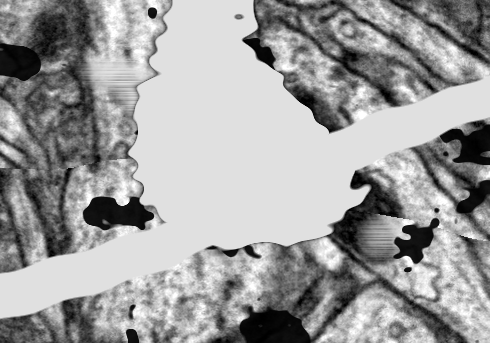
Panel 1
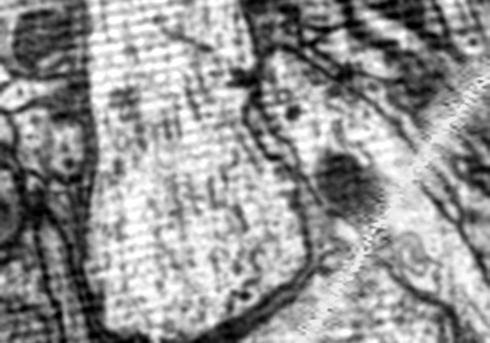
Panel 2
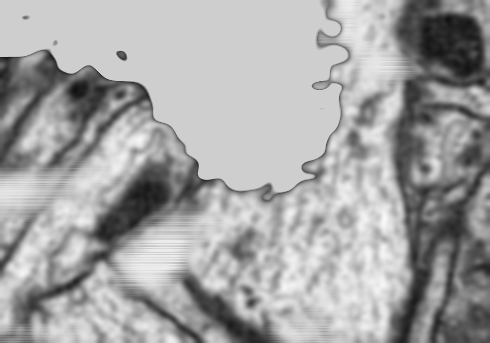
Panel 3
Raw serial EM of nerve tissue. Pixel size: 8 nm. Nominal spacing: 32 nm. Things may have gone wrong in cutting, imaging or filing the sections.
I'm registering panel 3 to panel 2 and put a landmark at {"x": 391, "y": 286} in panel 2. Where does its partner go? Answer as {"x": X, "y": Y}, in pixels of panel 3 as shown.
{"x": 93, "y": 280}

